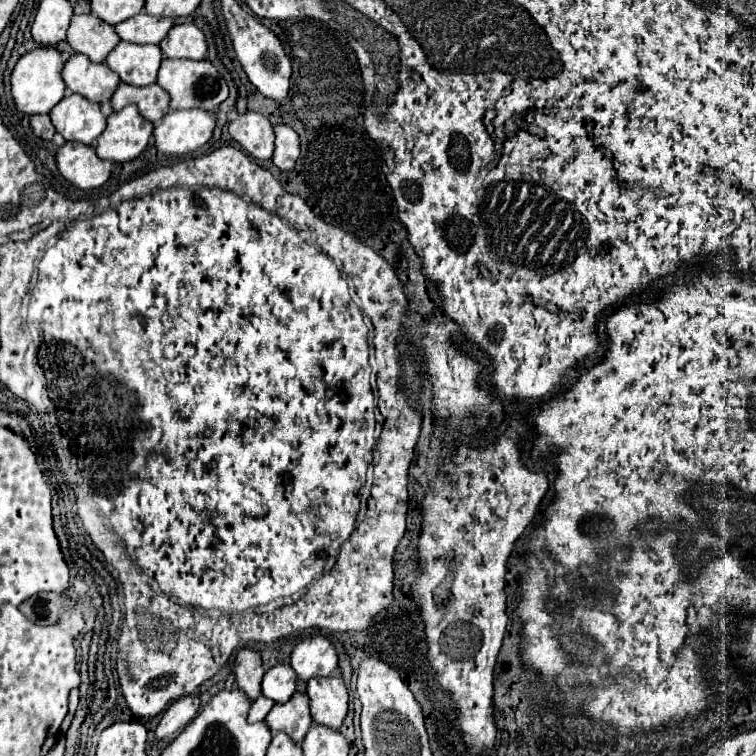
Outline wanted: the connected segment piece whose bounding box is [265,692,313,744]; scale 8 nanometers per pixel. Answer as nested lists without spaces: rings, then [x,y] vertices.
[[[295,692],[289,702],[275,704],[271,712],[265,718],[267,728],[275,732],[285,732],[295,740],[297,744],[305,738],[309,726],[311,726],[311,714],[309,714],[309,698],[301,692]]]

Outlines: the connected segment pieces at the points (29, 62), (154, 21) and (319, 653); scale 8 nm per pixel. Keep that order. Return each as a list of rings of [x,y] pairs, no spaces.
[[[35,48],[19,58],[11,72],[11,96],[15,108],[23,114],[49,114],[49,110],[65,96],[65,84],[61,80],[63,60],[55,48]]]
[[[145,12],[121,22],[115,26],[117,36],[123,42],[133,42],[133,44],[159,44],[169,28],[175,24],[173,18],[155,18]]]
[[[323,636],[303,638],[291,652],[291,668],[303,682],[315,676],[331,676],[337,668],[337,652]]]

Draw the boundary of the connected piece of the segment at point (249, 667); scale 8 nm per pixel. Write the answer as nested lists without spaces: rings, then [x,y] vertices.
[[[243,648],[239,650],[237,658],[235,658],[235,684],[241,692],[245,692],[245,696],[249,696],[249,700],[257,700],[261,696],[261,678],[263,678],[263,662],[259,652]]]

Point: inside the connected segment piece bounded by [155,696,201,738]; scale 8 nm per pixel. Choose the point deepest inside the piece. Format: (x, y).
(181, 712)

